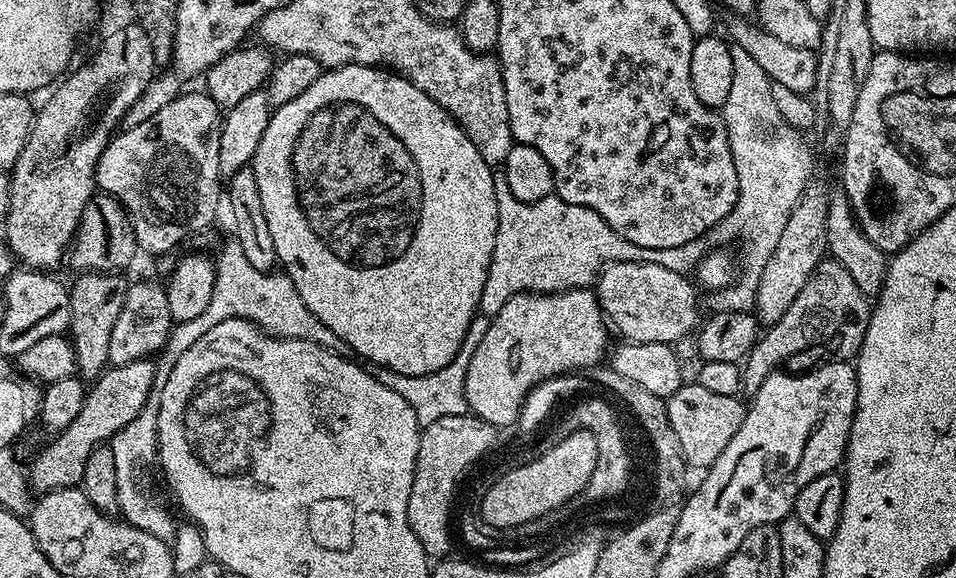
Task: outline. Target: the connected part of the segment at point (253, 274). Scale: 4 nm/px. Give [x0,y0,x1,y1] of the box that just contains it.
[155,238,350,389]

